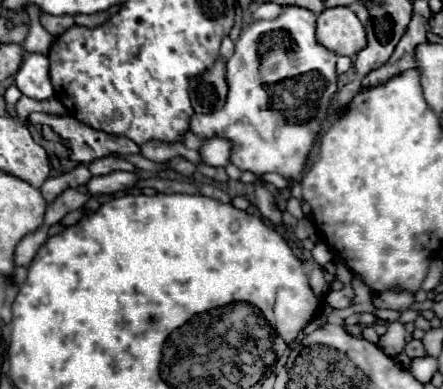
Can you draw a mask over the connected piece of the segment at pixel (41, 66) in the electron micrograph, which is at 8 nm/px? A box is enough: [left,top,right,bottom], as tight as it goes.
[16,54,54,100]

